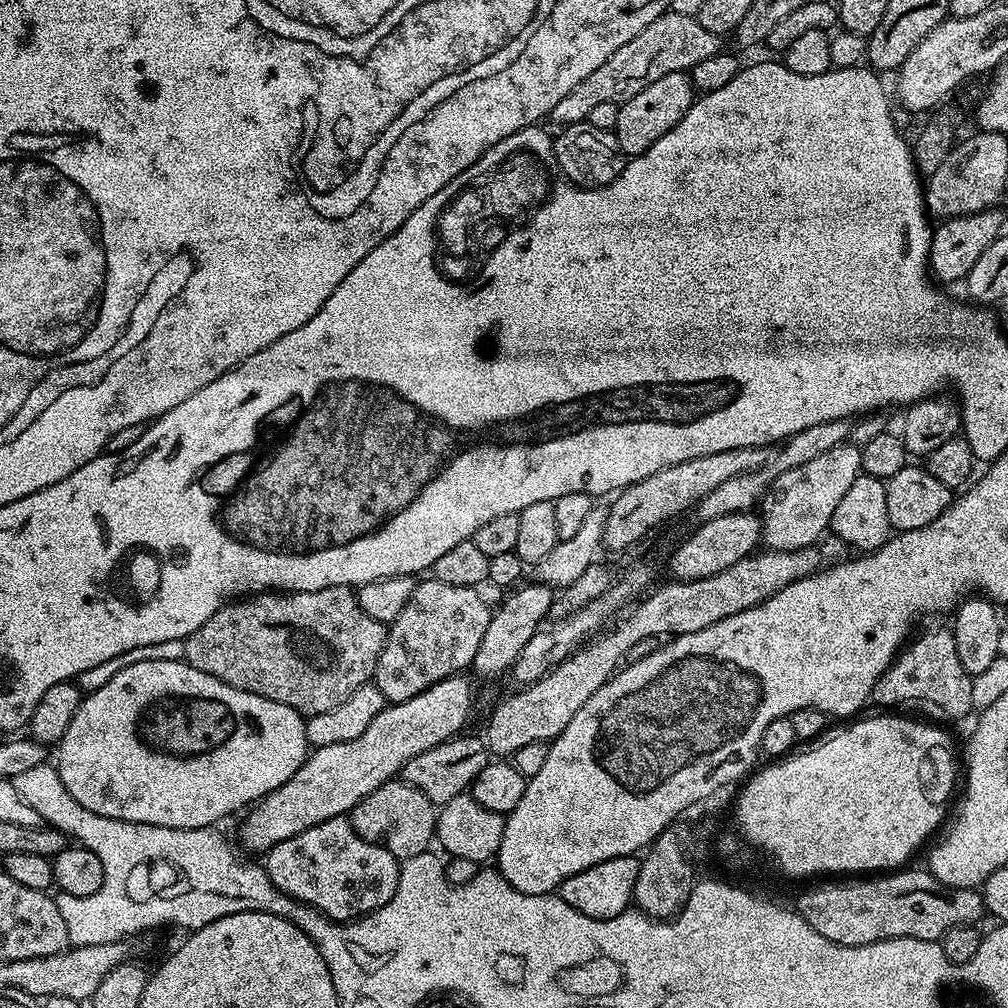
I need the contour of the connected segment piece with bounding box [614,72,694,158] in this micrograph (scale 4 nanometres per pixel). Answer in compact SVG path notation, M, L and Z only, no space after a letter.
M688 72L666 74L666 78L658 78L658 82L650 82L646 90L638 90L634 98L620 105L618 122L614 135L620 151L625 157L641 156L647 148L654 146L662 134L666 134L687 114L694 99L692 77Z

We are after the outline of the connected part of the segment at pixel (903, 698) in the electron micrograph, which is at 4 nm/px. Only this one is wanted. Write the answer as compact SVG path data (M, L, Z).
M951 627L928 628L918 636L905 643L896 661L884 671L882 678L878 678L872 691L872 700L880 703L884 710L899 709L896 708L899 704L921 704L925 712L923 715L936 722L960 720L963 716L973 715L973 677L962 670L962 661L958 659L958 646L954 646Z

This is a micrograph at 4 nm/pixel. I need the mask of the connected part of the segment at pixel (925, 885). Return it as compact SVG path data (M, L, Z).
M892 870L875 878L852 878L849 879L852 880L849 884L824 884L821 888L812 888L800 896L800 917L815 932L822 934L822 938L844 948L857 948L894 938L918 938L939 942L946 930L954 930L954 926L975 925L980 922L976 920L986 916L983 895L976 888L951 888L949 884L940 884L932 879L932 873L927 870L904 871L908 870Z

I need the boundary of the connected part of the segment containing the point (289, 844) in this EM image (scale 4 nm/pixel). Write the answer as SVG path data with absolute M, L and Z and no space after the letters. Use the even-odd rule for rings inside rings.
M335 816L326 822L318 822L318 826L310 826L310 830L302 830L302 834L294 834L294 838L286 838L286 842L278 842L278 846L271 848L263 857L262 866L268 871L270 882L274 882L278 890L293 900L315 908L330 920L347 922L369 912L376 912L386 906L390 898L394 898L401 861L381 844L366 842L366 838L354 830L351 819Z

